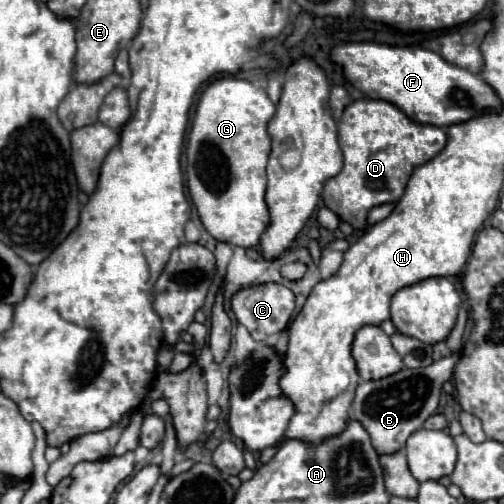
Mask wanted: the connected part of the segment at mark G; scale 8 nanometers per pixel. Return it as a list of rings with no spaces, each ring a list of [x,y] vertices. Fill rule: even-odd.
[[[242,78],[214,80],[198,100],[186,146],[186,178],[204,228],[220,242],[256,248],[270,224],[264,194],[270,156],[268,122],[274,112],[276,106],[266,90]]]

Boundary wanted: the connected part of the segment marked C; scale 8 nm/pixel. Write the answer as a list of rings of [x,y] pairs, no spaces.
[[[260,284],[260,286],[240,288],[232,296],[230,306],[238,318],[238,324],[242,324],[256,342],[262,342],[266,340],[266,336],[282,332],[288,326],[290,316],[294,312],[294,292],[284,284]]]

